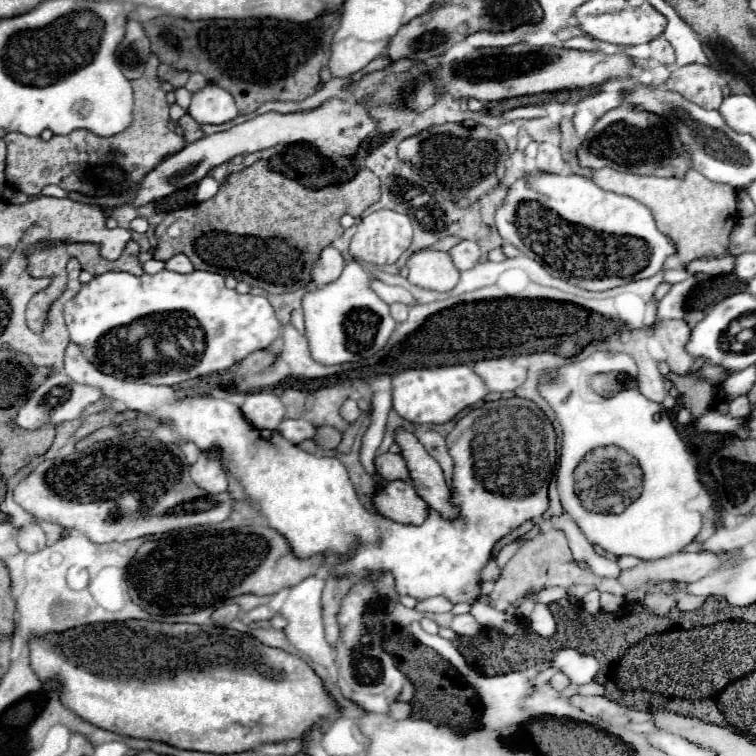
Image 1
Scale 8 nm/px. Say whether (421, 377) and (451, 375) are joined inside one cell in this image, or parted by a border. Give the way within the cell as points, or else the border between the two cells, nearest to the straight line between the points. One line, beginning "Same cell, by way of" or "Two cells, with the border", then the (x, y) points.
Same cell, by way of (436, 378)

